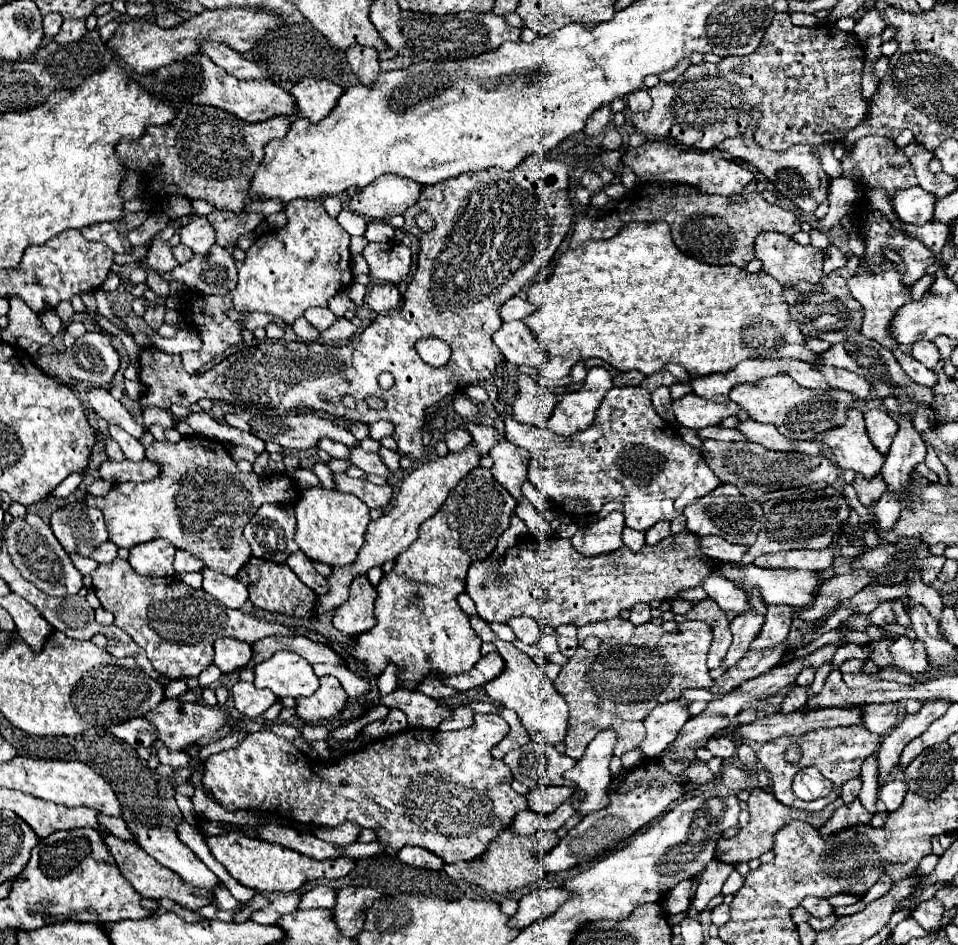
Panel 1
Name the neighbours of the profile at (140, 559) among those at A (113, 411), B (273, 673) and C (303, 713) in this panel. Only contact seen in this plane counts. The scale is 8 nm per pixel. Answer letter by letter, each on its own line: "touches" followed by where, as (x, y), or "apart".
A: apart
B: apart
C: apart

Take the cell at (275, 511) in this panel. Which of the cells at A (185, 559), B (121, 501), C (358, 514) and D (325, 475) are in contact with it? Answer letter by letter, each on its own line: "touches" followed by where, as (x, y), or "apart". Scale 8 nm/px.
A: apart
B: touches (252, 517)
C: touches (296, 527)
D: apart

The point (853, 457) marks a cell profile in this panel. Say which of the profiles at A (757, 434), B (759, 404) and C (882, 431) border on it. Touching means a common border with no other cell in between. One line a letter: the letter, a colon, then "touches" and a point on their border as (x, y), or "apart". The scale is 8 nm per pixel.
A: touches (817, 441)
B: touches (833, 427)
C: touches (869, 437)

